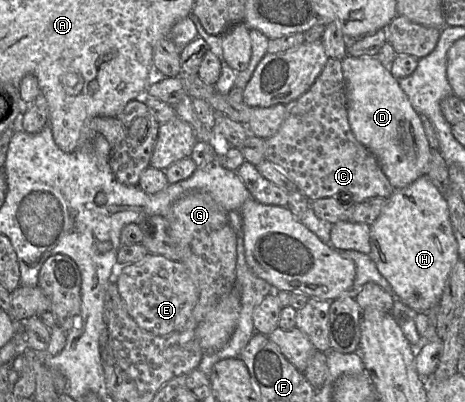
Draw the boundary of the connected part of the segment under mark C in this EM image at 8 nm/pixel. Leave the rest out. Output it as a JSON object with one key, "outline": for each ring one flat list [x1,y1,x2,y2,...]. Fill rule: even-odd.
{"outline":[[328,58,313,85,297,99,286,104,286,116,277,133,265,139,265,159,271,161,294,181,310,201,335,197,344,205,354,205,371,197,388,198,394,191,377,159,351,132,347,118,347,96,342,60]]}

